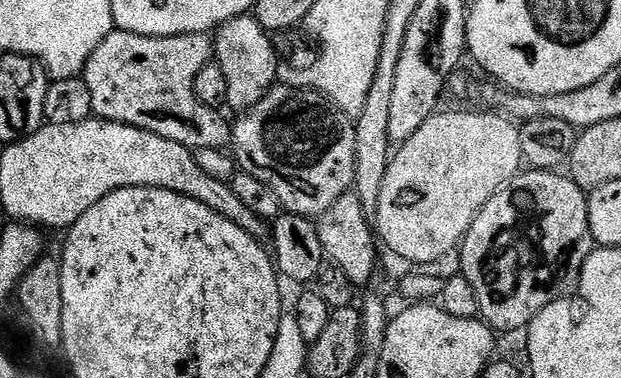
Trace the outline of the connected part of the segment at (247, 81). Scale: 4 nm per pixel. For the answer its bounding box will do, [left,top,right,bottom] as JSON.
[214,16,278,111]

